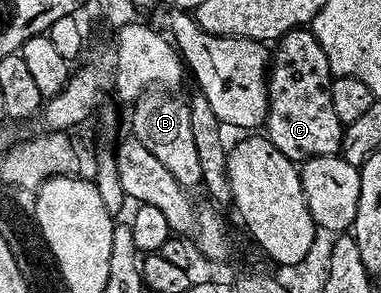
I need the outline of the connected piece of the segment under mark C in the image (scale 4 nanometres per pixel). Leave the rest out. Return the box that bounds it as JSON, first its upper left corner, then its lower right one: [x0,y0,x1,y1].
[266,31,345,161]

